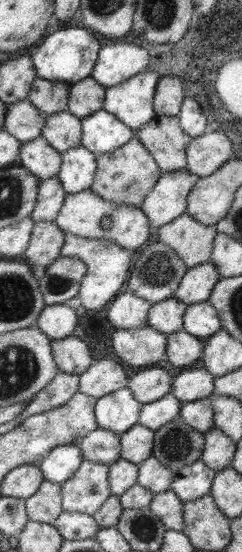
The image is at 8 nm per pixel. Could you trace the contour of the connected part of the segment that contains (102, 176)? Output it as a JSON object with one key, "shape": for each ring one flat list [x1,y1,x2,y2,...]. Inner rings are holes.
{"shape":[[133,137,116,151,98,155,96,180,91,189,107,201,141,208,141,204,144,203,152,189,156,187,156,183,162,175,161,166,156,162,153,154,144,146,144,142]]}

